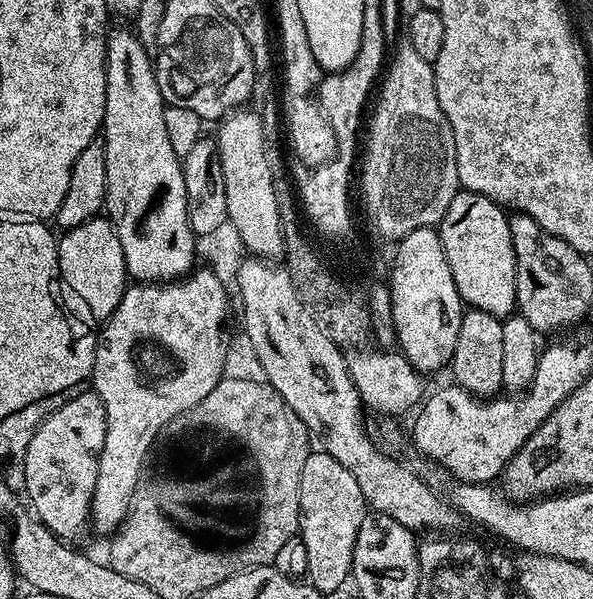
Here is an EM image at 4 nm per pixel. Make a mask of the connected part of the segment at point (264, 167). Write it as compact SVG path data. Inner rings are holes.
M239 108L221 119L216 137L216 165L222 171L221 193L226 203L226 217L236 226L242 237L245 249L255 258L278 260L285 252L284 236L278 234L277 211L274 209L274 194L271 193L272 168L268 166L266 130L262 127L262 118L253 114L250 108Z

